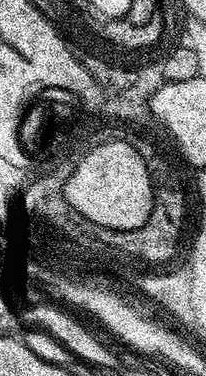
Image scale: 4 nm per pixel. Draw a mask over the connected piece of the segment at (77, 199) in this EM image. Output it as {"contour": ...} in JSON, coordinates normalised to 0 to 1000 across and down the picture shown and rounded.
{"contour":[[[515,367],[393,418],[320,479],[311,519],[403,588],[534,604],[553,622],[587,622],[718,590],[748,545],[748,505],[718,441],[699,420],[680,420],[665,394],[602,372]]]}

